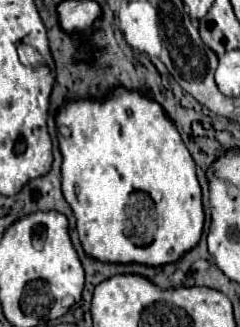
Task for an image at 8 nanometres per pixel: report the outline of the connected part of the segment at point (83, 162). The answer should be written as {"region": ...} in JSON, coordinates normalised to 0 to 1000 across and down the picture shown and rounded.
{"region":[[[492,269],[475,281],[475,294],[442,312],[383,312],[383,306],[300,312],[300,318],[267,324],[250,336],[250,349],[233,355],[233,398],[250,404],[242,434],[250,434],[250,465],[267,477],[267,495],[258,495],[258,587],[267,587],[267,606],[292,624],[308,661],[317,661],[317,703],[325,703],[333,740],[342,740],[350,771],[375,789],[400,789],[417,801],[467,801],[467,807],[567,801],[567,807],[617,807],[617,813],[650,820],[650,813],[742,801],[775,771],[792,771],[800,758],[825,752],[825,740],[842,728],[842,703],[850,703],[854,651],[850,636],[842,636],[842,587],[833,587],[833,563],[825,563],[825,544],[817,544],[808,489],[800,489],[792,465],[775,459],[725,373],[692,361],[683,336],[642,306],[625,306],[625,300],[608,300],[575,281],[533,281],[517,269]]]}

